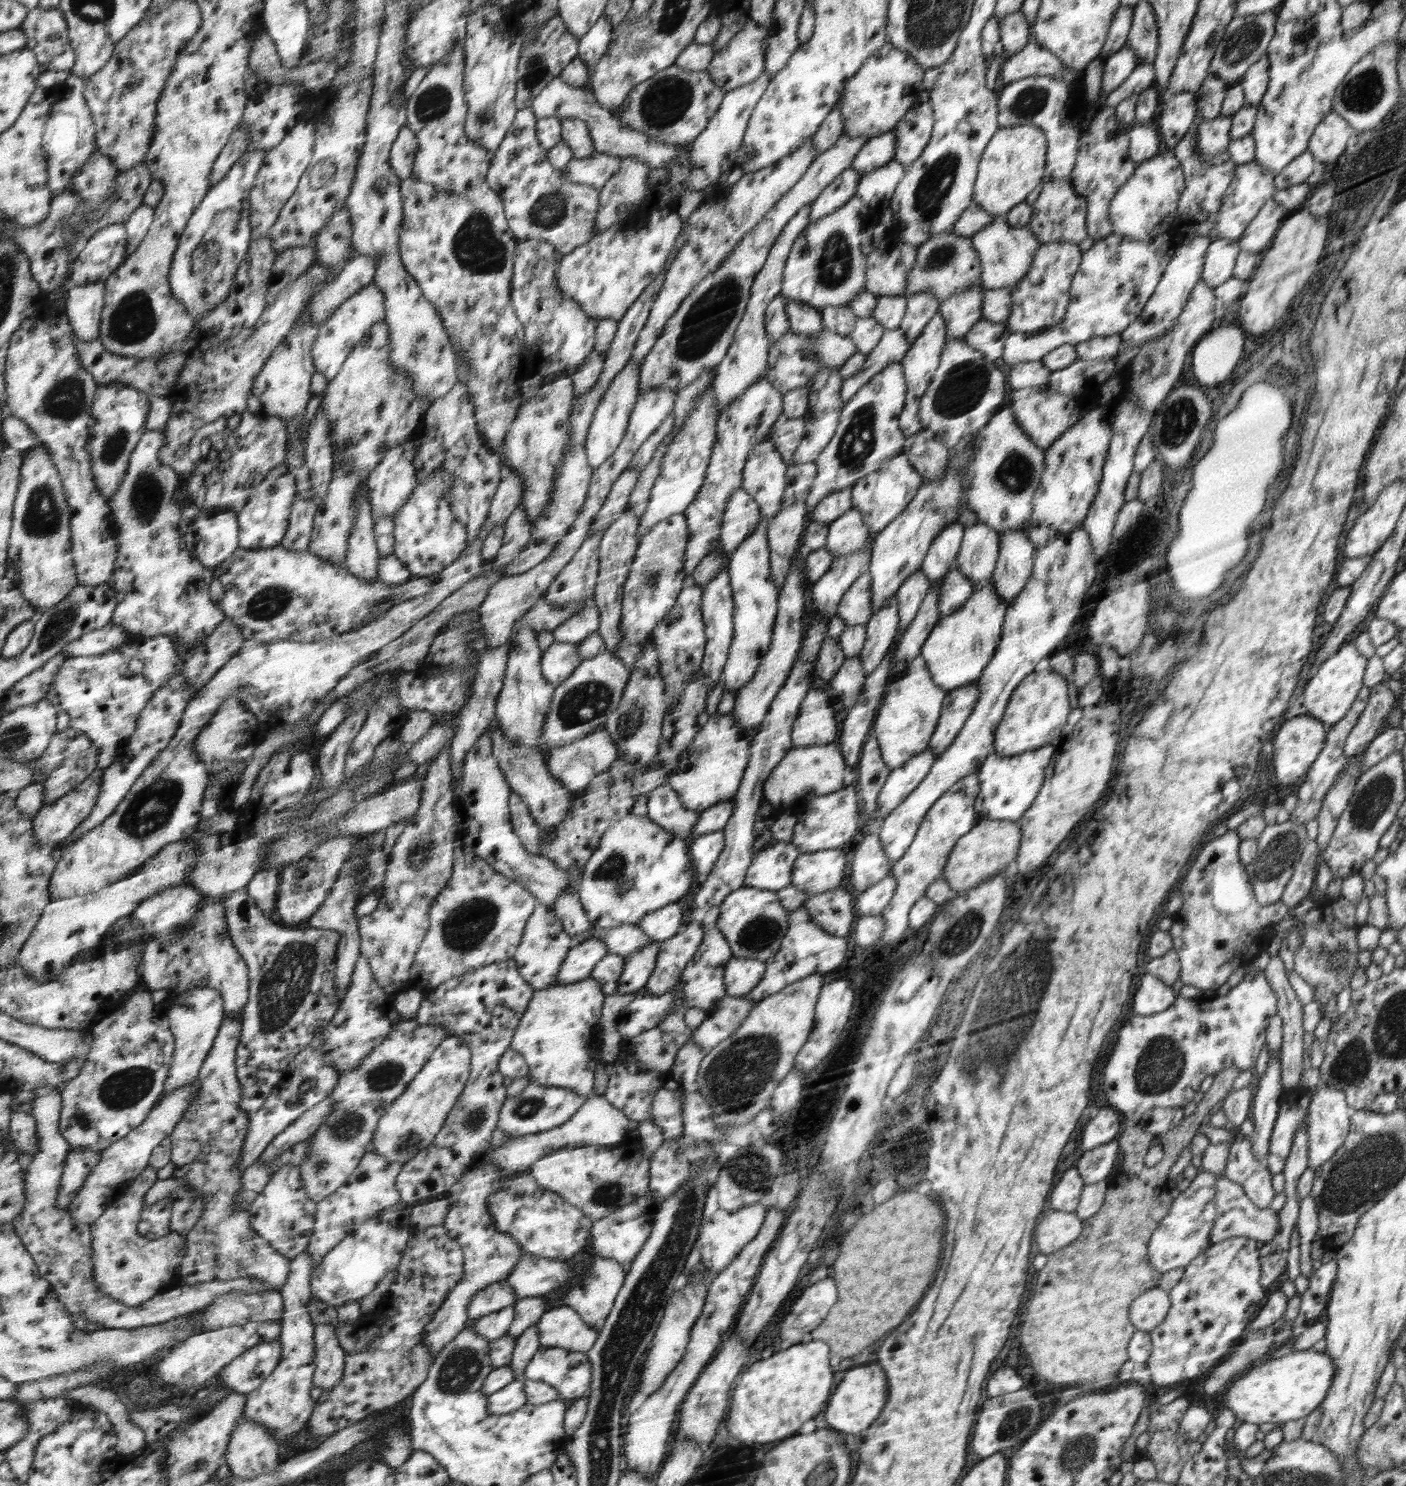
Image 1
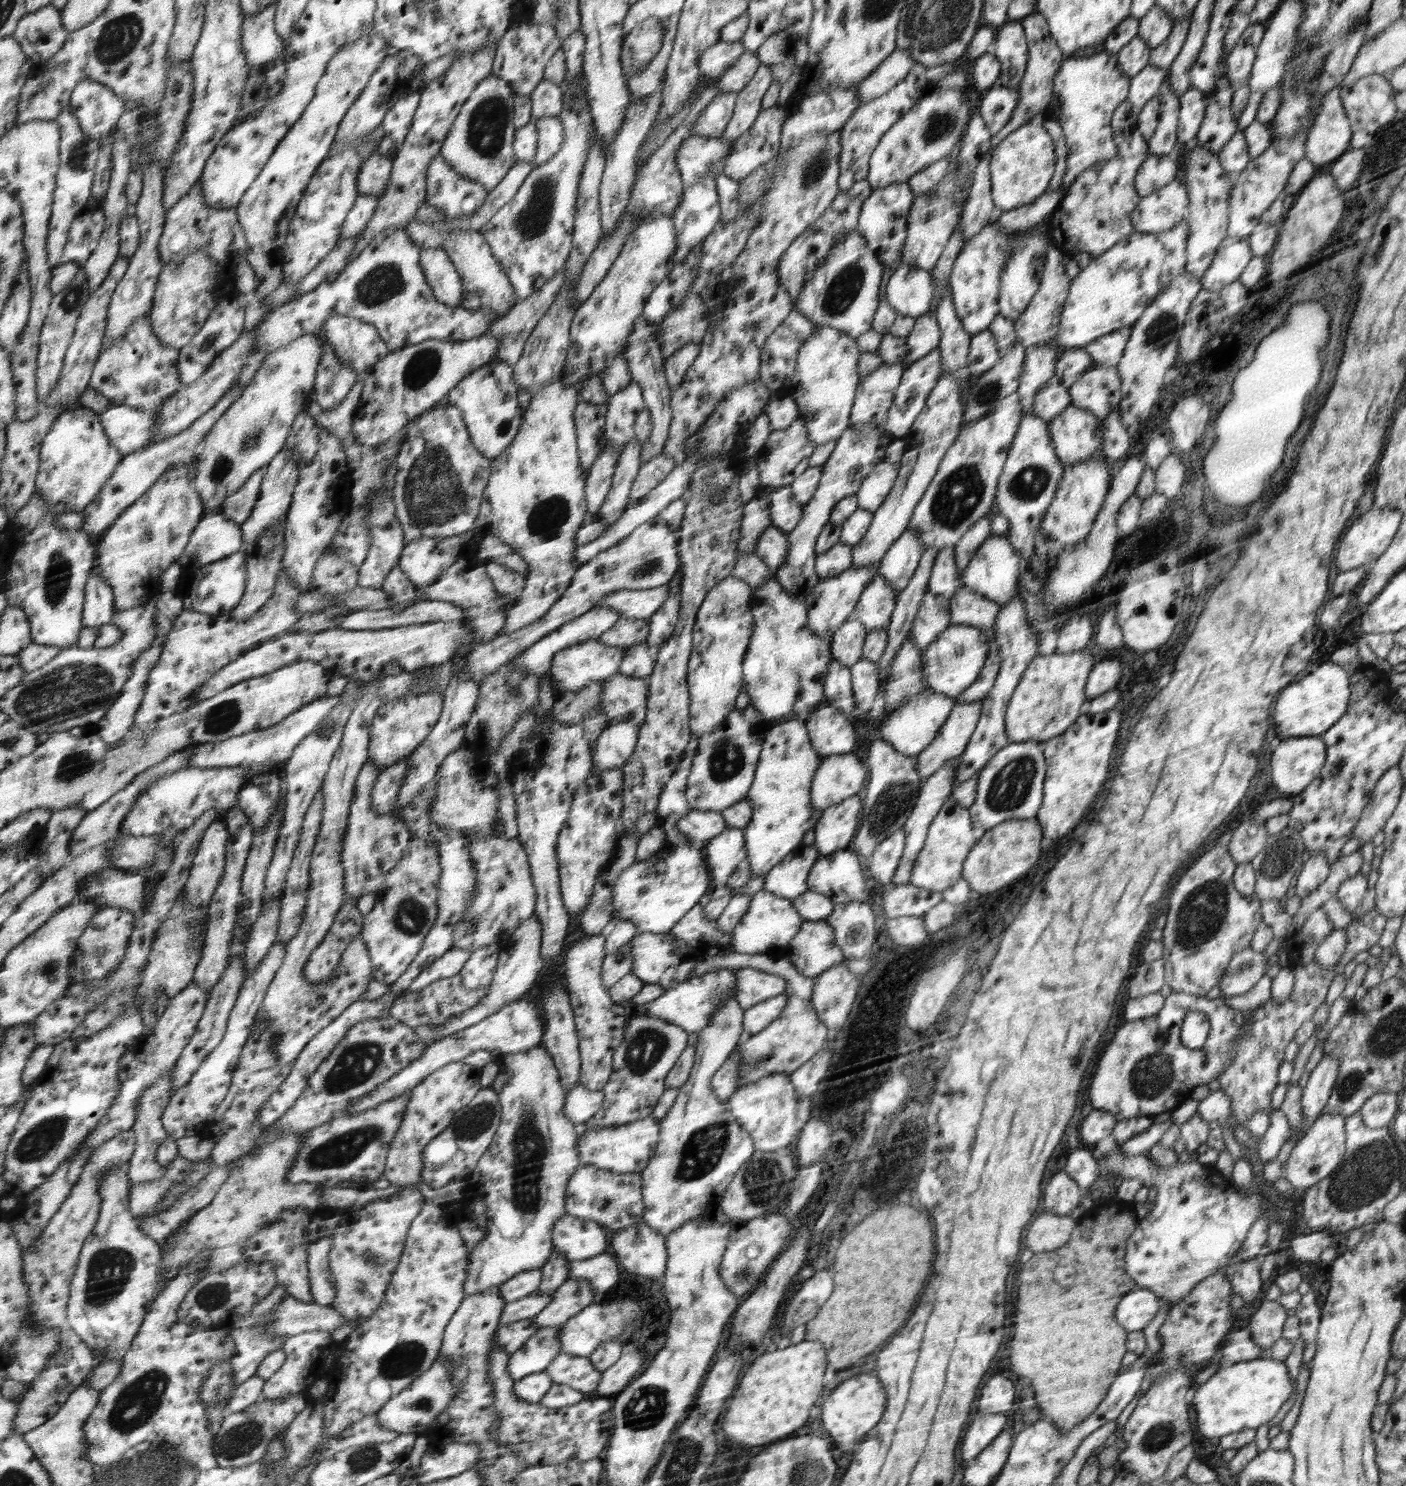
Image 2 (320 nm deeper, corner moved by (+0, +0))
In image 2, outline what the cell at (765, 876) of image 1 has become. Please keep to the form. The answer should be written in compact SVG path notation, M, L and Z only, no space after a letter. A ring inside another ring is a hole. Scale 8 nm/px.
M800 844L794 852L784 857L778 865L765 874L763 889L791 900L798 897L800 894L806 893L810 890L807 881L810 880L811 869L814 868L815 862L819 860L820 856L822 855L819 853L819 849L814 845Z

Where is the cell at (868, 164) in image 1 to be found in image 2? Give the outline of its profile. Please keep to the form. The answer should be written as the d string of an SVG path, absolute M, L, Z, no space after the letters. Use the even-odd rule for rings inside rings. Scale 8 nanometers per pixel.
M940 88L921 98L880 139L869 161L868 177L872 188L909 183L916 174L951 154L964 136L976 99L969 101L964 90Z

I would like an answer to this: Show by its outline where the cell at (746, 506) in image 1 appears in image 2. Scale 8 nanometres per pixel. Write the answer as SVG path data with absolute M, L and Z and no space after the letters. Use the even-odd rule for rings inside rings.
M778 527L763 530L756 543L754 553L769 569L777 571L787 556L788 533Z

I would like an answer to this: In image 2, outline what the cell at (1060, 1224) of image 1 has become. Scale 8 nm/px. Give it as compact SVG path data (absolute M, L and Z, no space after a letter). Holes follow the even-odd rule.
M1043 1212L1028 1227L1025 1234L1025 1246L1034 1254L1051 1253L1066 1244L1079 1220L1071 1215Z

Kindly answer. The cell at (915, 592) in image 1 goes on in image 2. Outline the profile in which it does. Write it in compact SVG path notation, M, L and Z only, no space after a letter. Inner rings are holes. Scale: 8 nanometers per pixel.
M927 592L922 597L909 637L922 652L950 626L950 598Z

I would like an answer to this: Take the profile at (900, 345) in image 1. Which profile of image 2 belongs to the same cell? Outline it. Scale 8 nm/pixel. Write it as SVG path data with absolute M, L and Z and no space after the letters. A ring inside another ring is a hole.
M926 314L915 322L915 328L906 337L909 350L904 366L912 364L926 356L931 350L938 349L941 332L935 314Z

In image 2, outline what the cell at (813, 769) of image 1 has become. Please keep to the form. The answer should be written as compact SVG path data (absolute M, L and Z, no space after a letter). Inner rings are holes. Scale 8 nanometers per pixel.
M854 754L822 756L811 786L811 805L824 810L862 792L866 768Z

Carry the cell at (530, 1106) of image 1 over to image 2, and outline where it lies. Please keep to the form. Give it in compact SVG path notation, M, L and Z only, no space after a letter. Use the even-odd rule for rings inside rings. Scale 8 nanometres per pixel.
M577 1082L565 1093L564 1116L569 1122L582 1127L592 1116L598 1114L602 1108L605 1096L602 1091L586 1090Z

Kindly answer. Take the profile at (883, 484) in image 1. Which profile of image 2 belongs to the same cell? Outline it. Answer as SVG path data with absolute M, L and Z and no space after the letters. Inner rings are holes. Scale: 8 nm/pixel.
M888 461L876 465L854 494L858 498L859 508L873 512L878 509L894 489L899 469L898 464Z

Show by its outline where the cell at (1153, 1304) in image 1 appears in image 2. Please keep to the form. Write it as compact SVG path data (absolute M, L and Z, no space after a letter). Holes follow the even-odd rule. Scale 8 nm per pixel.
M1136 1286L1124 1296L1116 1310L1120 1310L1120 1314L1116 1314L1120 1326L1129 1331L1142 1331L1160 1310L1160 1298L1151 1290Z

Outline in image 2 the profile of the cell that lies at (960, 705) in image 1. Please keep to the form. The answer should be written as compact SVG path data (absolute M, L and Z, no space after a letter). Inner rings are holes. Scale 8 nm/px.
M992 639L991 652L989 652L982 673L970 688L964 690L960 697L955 698L955 704L972 704L972 702L984 701L995 686L995 680L1000 671L1000 663L1002 660L998 656L998 644L995 644L994 639Z

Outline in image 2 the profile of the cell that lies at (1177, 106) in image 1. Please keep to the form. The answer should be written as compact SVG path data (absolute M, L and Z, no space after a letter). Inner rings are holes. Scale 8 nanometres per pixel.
M1196 88L1188 89L1179 98L1179 121L1177 124L1177 140L1183 144L1193 143L1200 125L1205 117L1207 95Z

